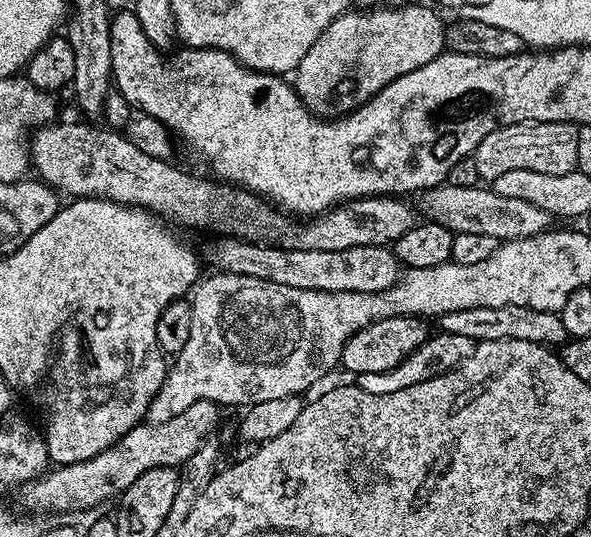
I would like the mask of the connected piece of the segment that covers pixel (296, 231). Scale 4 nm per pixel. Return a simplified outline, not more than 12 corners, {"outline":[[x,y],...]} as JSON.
{"outline":[[51,122],[33,171],[70,198],[296,250],[390,246],[397,195],[295,222],[245,188],[144,154],[121,131]]}

